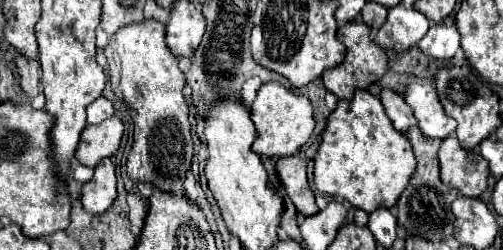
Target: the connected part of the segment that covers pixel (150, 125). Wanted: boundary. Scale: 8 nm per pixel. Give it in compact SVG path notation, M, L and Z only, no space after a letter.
M142 20L136 24L122 26L104 48L104 56L108 62L108 76L114 94L124 102L128 108L132 122L134 122L134 144L130 148L126 170L128 176L134 180L144 180L154 184L160 190L182 194L184 188L184 176L190 168L192 160L192 136L190 136L190 122L188 122L188 102L182 94L182 88L186 84L186 78L182 70L178 68L178 58L168 50L166 44L166 24L158 20Z

